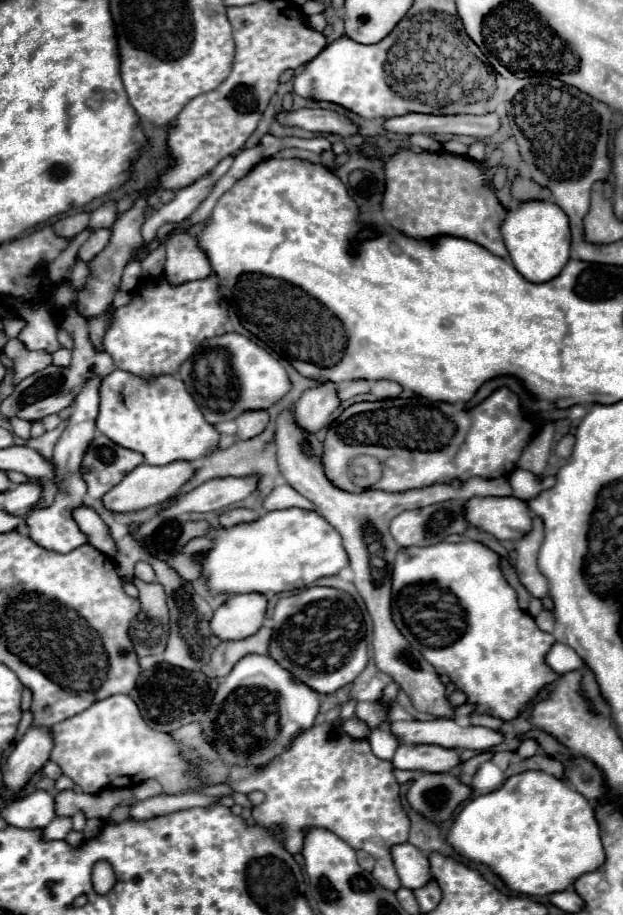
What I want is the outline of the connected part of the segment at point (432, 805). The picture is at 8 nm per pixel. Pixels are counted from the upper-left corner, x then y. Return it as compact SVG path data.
M421 773L411 785L407 801L429 821L441 823L449 819L469 795L471 787L463 785L457 775Z

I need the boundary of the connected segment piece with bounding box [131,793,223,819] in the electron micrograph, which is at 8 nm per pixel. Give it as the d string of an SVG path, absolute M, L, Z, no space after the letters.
M183 793L183 795L157 795L157 797L149 797L145 801L137 801L131 807L131 817L133 819L151 819L151 817L159 817L159 815L167 815L173 811L181 811L181 809L191 809L191 807L207 807L209 803L221 799L219 797L211 797L211 795L203 795L203 793Z

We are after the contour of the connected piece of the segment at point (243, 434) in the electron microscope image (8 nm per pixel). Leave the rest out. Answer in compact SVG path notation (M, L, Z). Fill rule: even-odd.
M243 411L243 415L239 415L235 423L237 423L237 437L251 439L267 427L269 413L267 411Z

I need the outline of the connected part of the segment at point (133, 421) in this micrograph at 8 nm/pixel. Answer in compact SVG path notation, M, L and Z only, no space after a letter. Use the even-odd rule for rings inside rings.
M115 369L101 381L99 395L97 429L107 437L135 435L135 451L143 453L145 461L151 465L167 465L179 459L195 461L219 443L217 429L203 419L203 413L183 387L183 381L175 375L147 381ZM139 435L143 435L143 439L139 439Z

